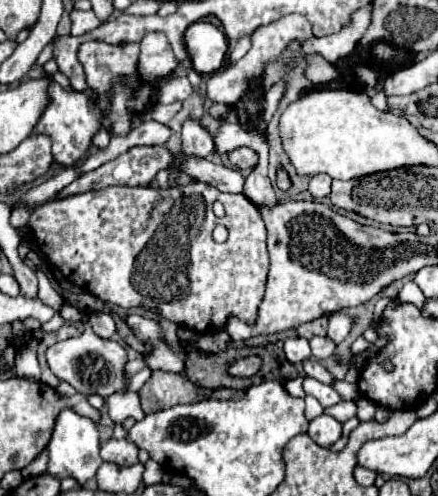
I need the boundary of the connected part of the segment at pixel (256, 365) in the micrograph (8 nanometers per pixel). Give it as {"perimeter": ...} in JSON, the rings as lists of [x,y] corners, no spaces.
{"perimeter":[[[253,354],[253,356],[247,356],[247,358],[241,358],[241,360],[235,360],[231,362],[231,376],[239,376],[239,378],[251,378],[259,372],[263,360]]]}

